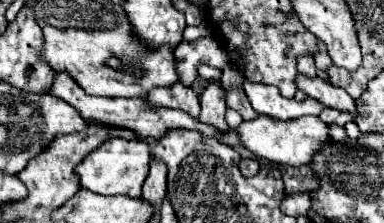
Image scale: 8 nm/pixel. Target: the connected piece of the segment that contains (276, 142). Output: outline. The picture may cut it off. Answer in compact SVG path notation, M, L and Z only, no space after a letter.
M259 115L253 121L243 121L239 127L241 145L247 147L255 157L263 157L277 165L307 165L313 161L313 155L331 143L329 125L319 117L299 117L293 121L277 121L273 117Z

